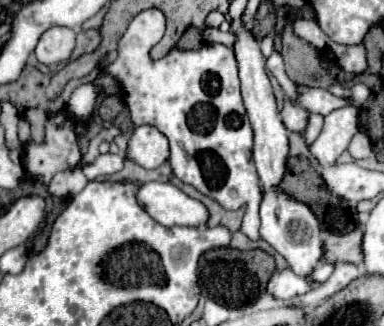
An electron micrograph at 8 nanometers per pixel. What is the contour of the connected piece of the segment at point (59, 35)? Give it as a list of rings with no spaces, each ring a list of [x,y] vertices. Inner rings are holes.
[[[53,26],[39,38],[35,56],[41,64],[53,66],[67,62],[73,48],[75,48],[75,30],[65,26]]]

